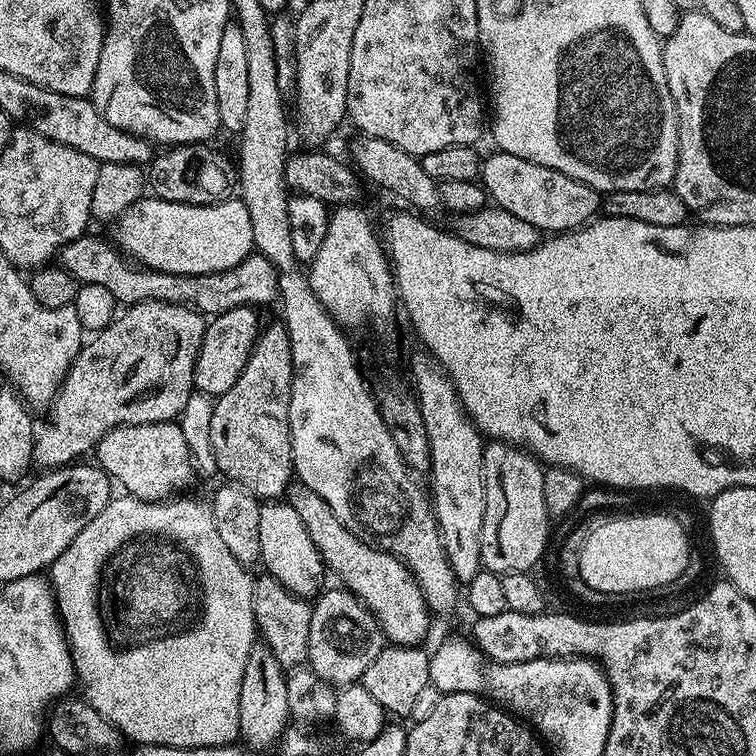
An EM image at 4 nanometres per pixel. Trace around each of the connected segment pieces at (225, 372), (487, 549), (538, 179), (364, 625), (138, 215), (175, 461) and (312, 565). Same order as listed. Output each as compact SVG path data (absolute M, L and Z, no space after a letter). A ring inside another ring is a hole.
M252 306L235 308L207 321L192 375L192 383L197 393L205 392L209 398L215 398L226 394L226 390L230 390L230 386L238 382L238 374L242 374L252 348L256 345L256 339L260 337L261 325L256 324L256 312L257 309Z
M493 440L484 444L485 513L481 536L481 562L489 572L528 572L544 556L548 544L546 498L542 478L546 468L530 452Z
M493 151L493 156L484 156L480 165L479 183L484 185L488 199L495 207L510 210L517 218L530 222L541 234L559 234L584 227L601 211L602 196L586 182L578 182L558 170L550 170L550 166L538 166L538 162L530 162L526 158L518 158L509 152Z
M335 587L329 592L321 591L312 604L306 664L318 674L318 678L333 686L343 686L363 681L366 666L378 658L386 641L379 622L372 617L364 602L343 587Z
M145 198L134 202L130 210L120 215L119 220L115 221L114 228L114 240L120 251L137 264L183 276L230 270L247 256L253 255L256 246L254 230L250 226L250 210L246 210L243 200L239 198L223 200L221 204L179 204L169 200Z
M165 422L163 424L123 424L118 426L96 443L95 463L103 468L119 487L121 484L124 487L121 489L127 495L136 496L140 500L163 502L173 494L183 493L192 484L192 452L188 449L187 434L178 425L179 423L176 422Z
M287 502L261 503L258 514L258 550L259 563L264 564L263 571L278 578L286 590L305 598L315 597L321 591L320 583L326 577L326 565L314 542L310 542L310 534L306 534L306 525L294 506Z

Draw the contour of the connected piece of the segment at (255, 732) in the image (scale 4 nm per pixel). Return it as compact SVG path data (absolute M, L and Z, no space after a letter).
M257 642L246 658L246 671L242 674L240 707L240 740L249 749L277 747L281 734L290 724L290 702L286 702L286 669L275 658L264 642Z

